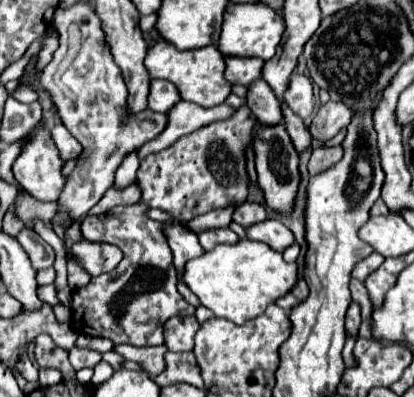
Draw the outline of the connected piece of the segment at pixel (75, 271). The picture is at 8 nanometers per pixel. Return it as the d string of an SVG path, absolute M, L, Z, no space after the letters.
M72 258L68 262L68 286L72 290L76 290L76 288L86 286L88 282L90 282L90 274L76 262L76 258Z

